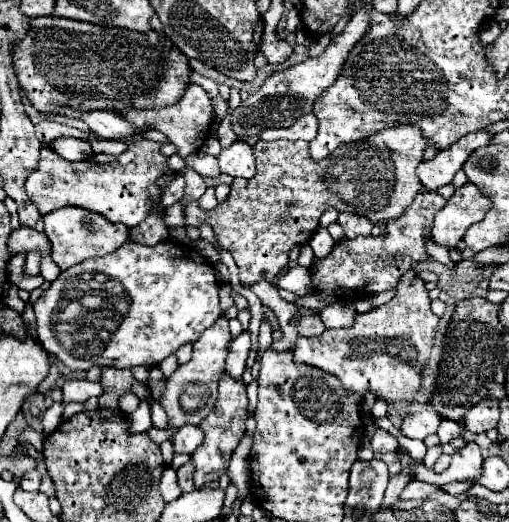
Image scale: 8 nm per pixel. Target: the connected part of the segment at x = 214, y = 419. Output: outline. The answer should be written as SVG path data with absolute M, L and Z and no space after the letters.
M226 373L222 375L222 383L218 387L218 399L214 403L214 409L208 413L208 417L202 419L200 429L204 431L204 441L202 445L192 453L192 461L196 465L194 473L194 485L200 489L204 483L220 479L220 475L226 471L230 463L230 455L236 449L240 437L244 435L244 421L248 417L246 413L248 407L248 397L246 397L246 385L242 381L236 381L228 377Z

